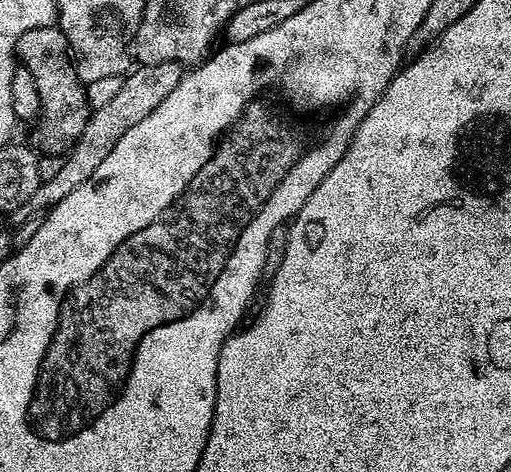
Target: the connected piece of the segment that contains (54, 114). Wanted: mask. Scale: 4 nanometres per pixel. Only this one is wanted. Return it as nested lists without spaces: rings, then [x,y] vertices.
[[[59,26],[30,29],[19,35],[16,54],[17,60],[28,66],[36,82],[36,97],[40,103],[40,120],[32,131],[31,142],[40,155],[64,155],[78,141],[90,114],[88,95],[84,92],[87,90],[78,77],[76,64],[72,62],[69,43]]]

